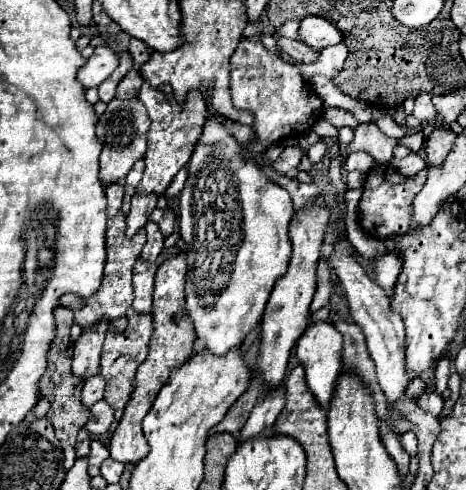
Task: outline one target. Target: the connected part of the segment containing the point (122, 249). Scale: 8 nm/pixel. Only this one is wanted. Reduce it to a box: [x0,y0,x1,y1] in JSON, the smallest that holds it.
[59,183,145,331]

